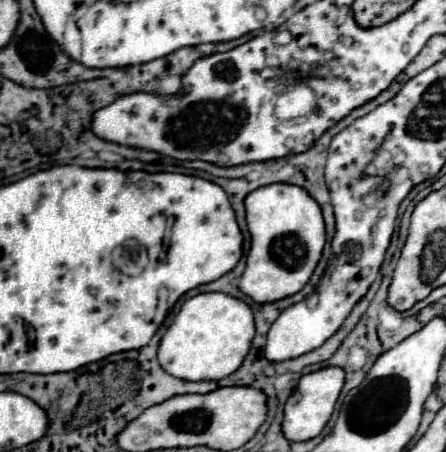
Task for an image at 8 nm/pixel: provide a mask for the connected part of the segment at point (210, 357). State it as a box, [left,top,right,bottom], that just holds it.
[158,292,256,380]

